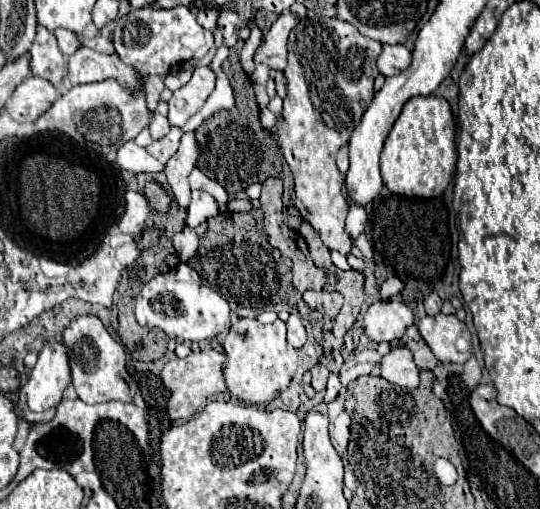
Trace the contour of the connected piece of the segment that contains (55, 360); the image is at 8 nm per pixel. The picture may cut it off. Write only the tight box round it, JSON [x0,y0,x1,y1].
[18,343,70,425]

